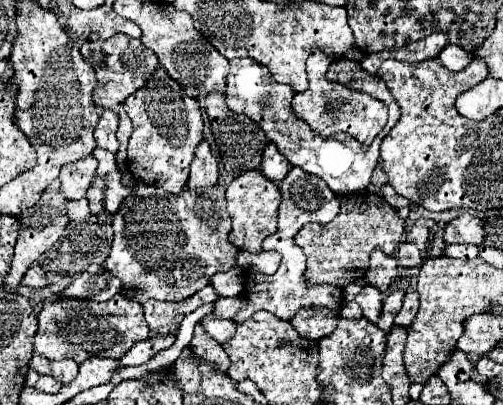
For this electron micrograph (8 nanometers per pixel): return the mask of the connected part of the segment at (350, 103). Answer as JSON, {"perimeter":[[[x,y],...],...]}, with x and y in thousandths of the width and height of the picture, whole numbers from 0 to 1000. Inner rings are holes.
{"perimeter":[[[624,123],[624,133],[616,133],[612,158],[608,158],[616,212],[608,227],[596,227],[584,237],[581,267],[600,296],[608,296],[624,316],[624,326],[640,331],[644,341],[660,336],[668,326],[688,326],[688,331],[704,336],[712,351],[720,351],[724,360],[736,360],[740,346],[755,331],[755,321],[771,301],[767,257],[736,242],[732,232],[712,232],[712,227],[692,222],[688,212],[648,202],[648,173],[656,158],[660,158],[660,148],[648,133],[636,133],[636,123]]]}

